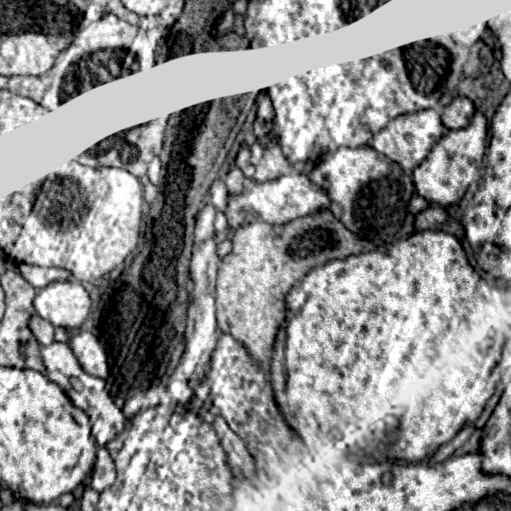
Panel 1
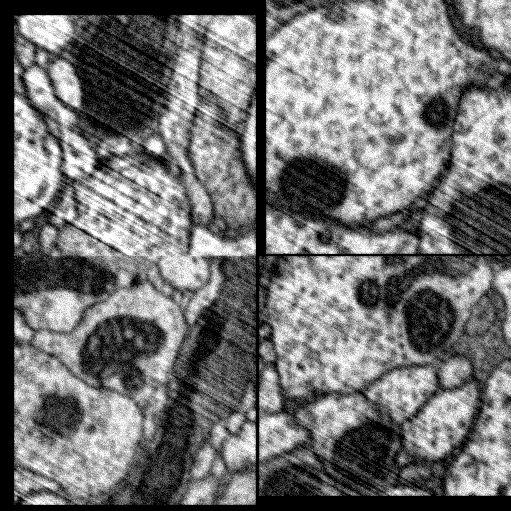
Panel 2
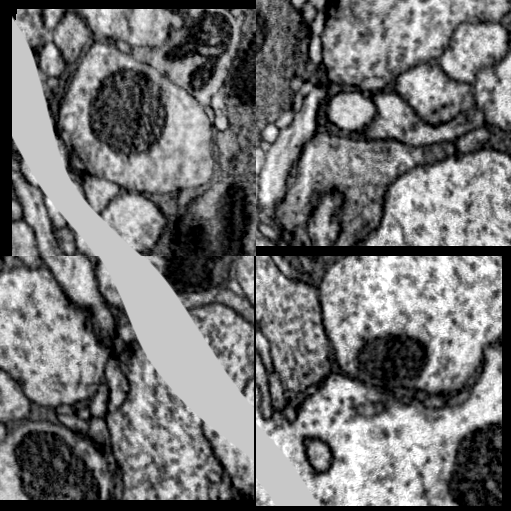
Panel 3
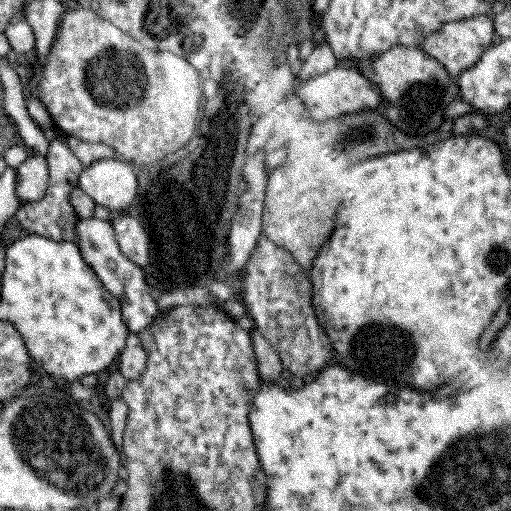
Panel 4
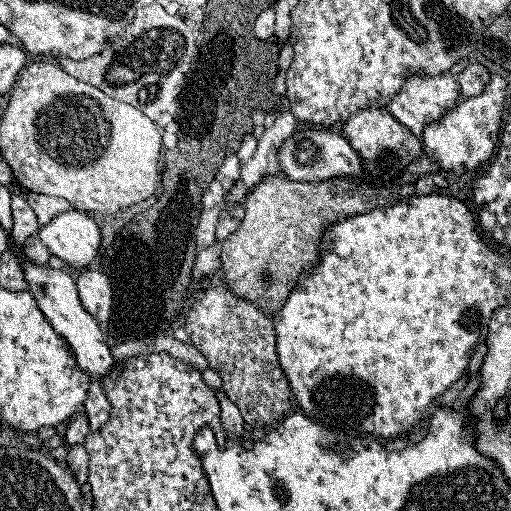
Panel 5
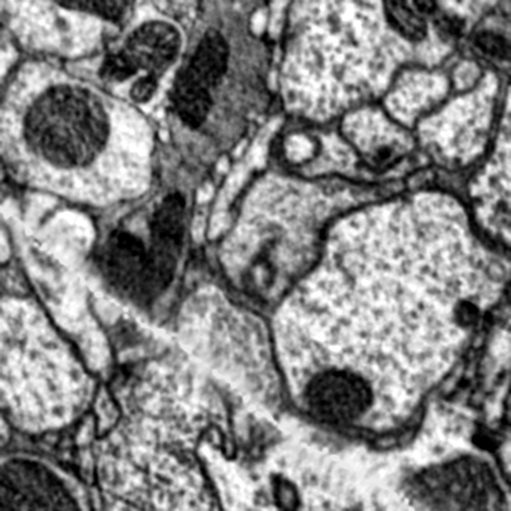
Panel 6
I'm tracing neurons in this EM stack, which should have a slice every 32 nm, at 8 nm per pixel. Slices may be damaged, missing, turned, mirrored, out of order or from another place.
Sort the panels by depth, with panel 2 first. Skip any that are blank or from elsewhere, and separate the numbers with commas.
2, 1, 4, 5, 6, 3

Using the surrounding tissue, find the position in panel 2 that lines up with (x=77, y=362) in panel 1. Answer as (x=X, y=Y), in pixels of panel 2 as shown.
(x=54, y=89)

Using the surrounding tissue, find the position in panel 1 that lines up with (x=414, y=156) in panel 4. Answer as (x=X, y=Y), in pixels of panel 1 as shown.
(x=376, y=257)

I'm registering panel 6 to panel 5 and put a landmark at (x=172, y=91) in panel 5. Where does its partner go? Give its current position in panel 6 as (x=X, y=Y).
(x=166, y=86)

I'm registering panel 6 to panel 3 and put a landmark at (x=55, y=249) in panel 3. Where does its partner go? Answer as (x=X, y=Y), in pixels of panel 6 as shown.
(x=31, y=253)

